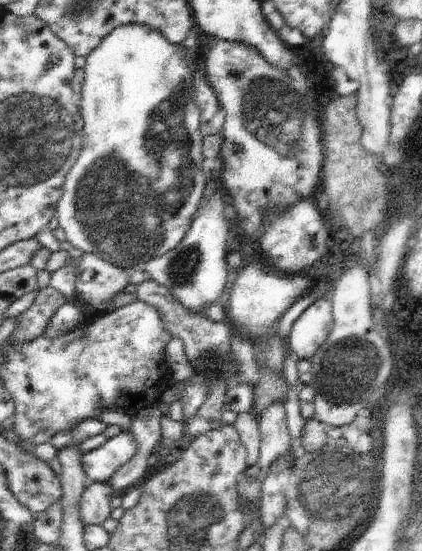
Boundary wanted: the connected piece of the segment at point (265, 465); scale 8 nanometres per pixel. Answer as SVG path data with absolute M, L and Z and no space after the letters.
M273 402L257 418L259 418L259 434L261 434L257 464L261 468L259 482L263 482L267 472L269 472L269 466L277 458L293 452L293 448L291 448L291 438L289 438L289 432L287 432L285 404Z

